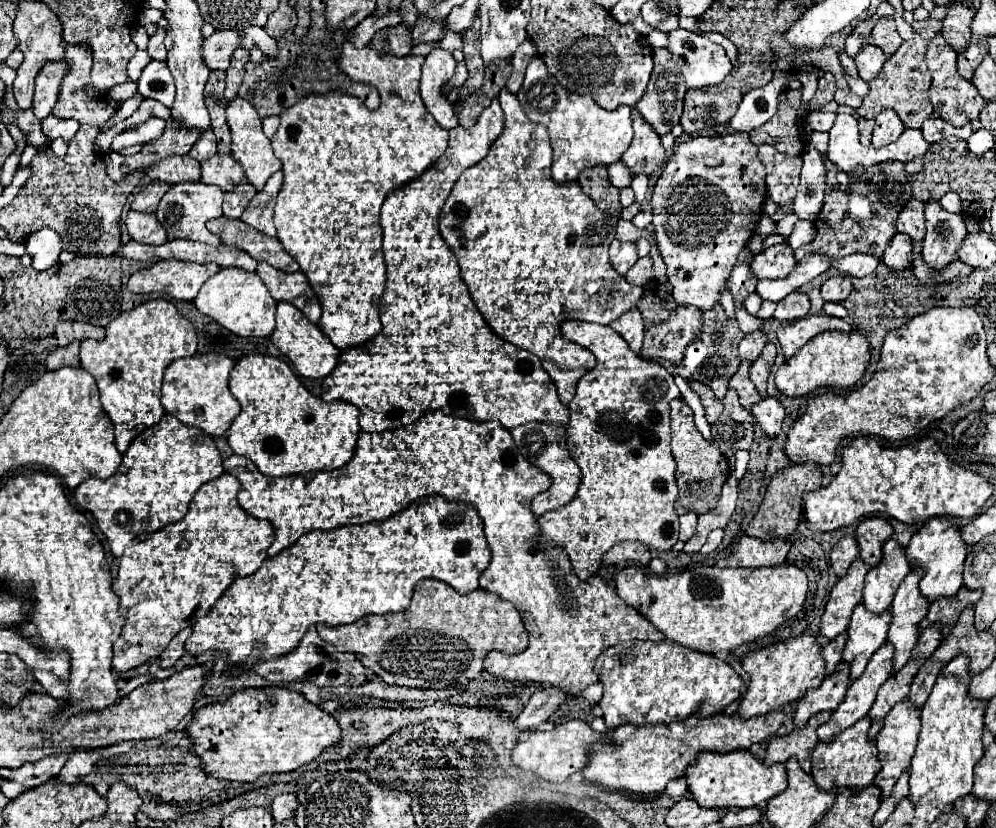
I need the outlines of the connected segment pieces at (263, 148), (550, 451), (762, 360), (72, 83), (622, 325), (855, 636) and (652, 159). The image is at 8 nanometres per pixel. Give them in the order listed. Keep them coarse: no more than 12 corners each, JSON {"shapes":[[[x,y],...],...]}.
{"shapes":[[[238,96],[226,108],[232,156],[262,190],[280,160],[256,110]],[[530,422],[514,428],[520,454],[552,476],[532,500],[534,516],[568,504],[582,474],[566,428]],[[772,342],[764,346],[758,360],[750,366],[750,380],[762,398],[766,380],[776,358]],[[66,46],[56,118],[100,128],[116,112],[90,84],[90,48]],[[638,308],[610,324],[630,346],[640,352],[644,324]],[[854,608],[842,656],[848,682],[886,642],[890,612]],[[632,112],[634,140],[622,162],[632,174],[664,164],[660,136]]]}

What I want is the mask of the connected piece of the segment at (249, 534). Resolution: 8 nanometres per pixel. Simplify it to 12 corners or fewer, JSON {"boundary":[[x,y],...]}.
{"boundary":[[224,472],[126,548],[112,666],[160,652],[274,540]]}

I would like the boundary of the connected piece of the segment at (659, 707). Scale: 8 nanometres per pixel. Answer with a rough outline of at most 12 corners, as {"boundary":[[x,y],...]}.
{"boundary":[[634,640],[596,664],[608,730],[712,716],[744,680],[712,654]]}

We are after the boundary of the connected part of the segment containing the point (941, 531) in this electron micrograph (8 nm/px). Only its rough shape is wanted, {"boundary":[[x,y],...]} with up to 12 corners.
{"boundary":[[944,518],[926,522],[906,546],[922,570],[926,600],[962,588],[966,544]]}

